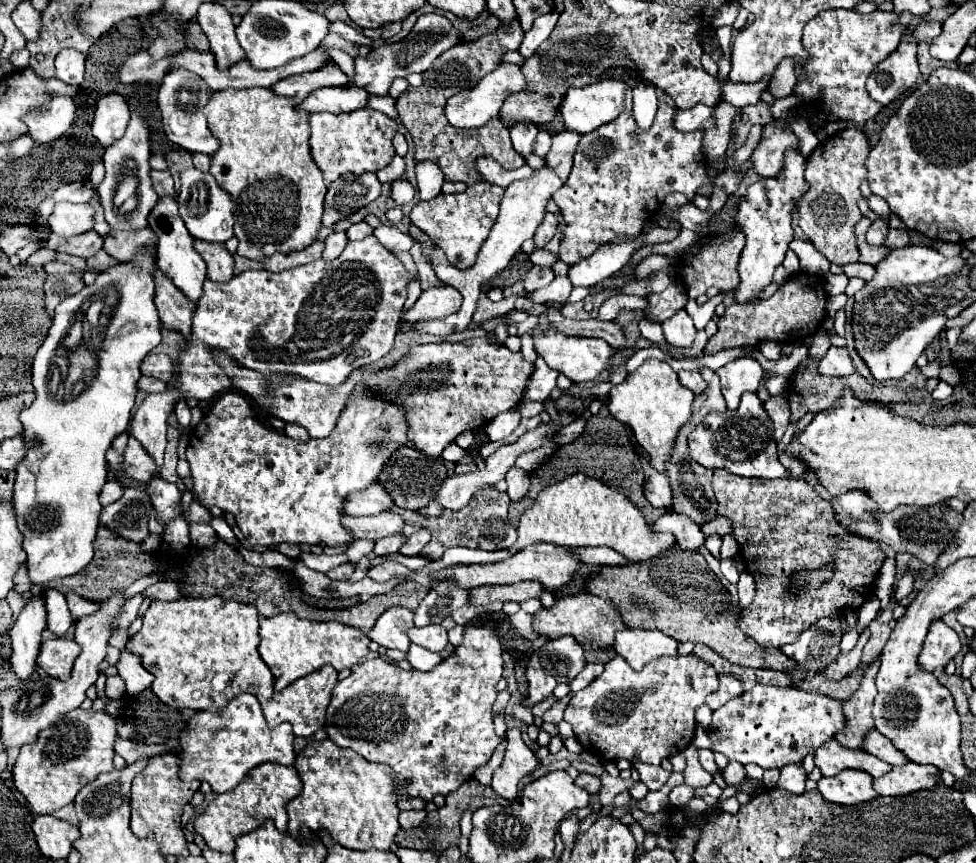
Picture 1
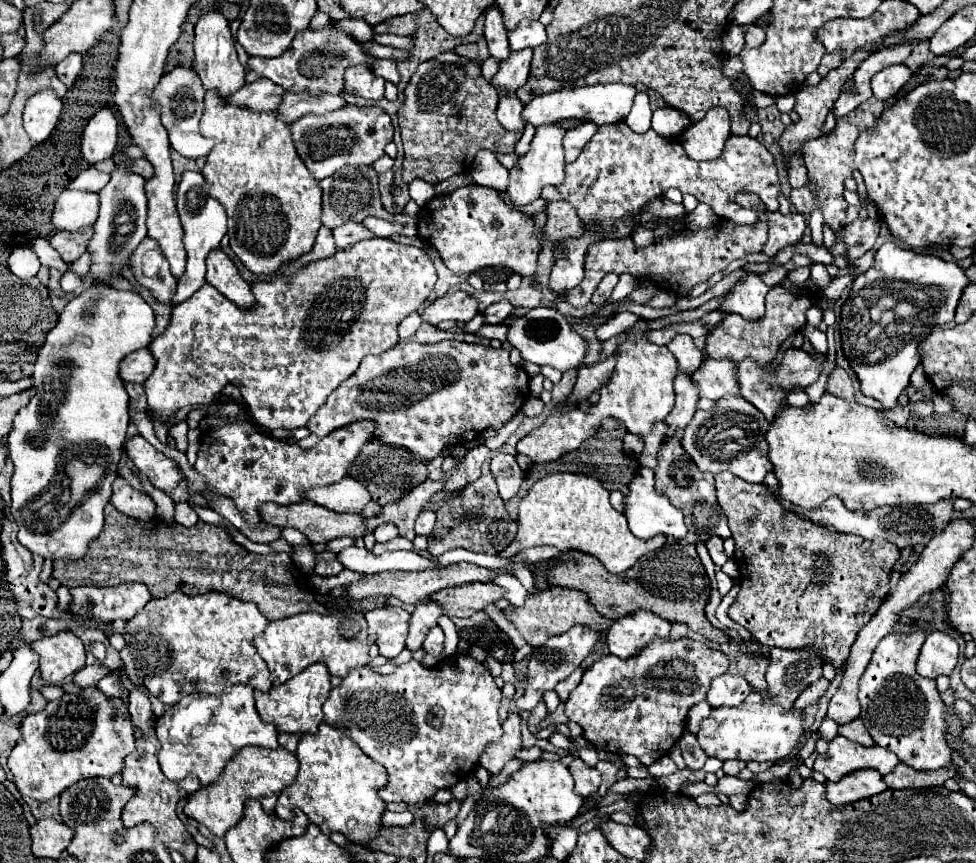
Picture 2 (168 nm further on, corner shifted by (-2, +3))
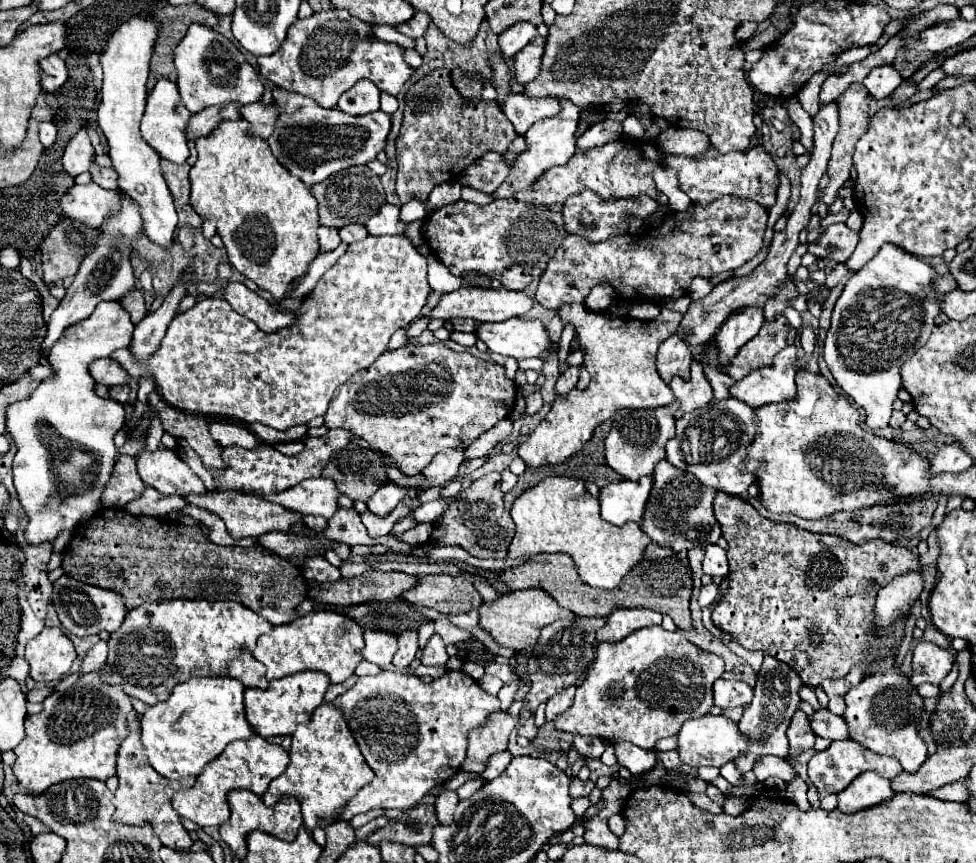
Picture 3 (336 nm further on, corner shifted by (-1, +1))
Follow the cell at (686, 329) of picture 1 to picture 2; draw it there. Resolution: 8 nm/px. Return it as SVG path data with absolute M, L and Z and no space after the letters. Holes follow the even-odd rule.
M679 334L675 336L669 344L667 344L669 352L675 356L677 364L679 364L679 370L685 372L687 376L691 376L699 366L701 366L701 360L703 360L703 354L701 350L693 344L693 338L691 336L685 336L685 334Z

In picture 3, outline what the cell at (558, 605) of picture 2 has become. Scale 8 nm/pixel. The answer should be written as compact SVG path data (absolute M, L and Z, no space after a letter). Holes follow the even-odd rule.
M544 590L510 592L510 594L504 594L504 596L500 596L498 600L490 602L490 604L484 602L480 606L480 626L486 628L500 646L514 648L518 652L526 650L526 648L532 648L540 638L540 630L544 626L552 624L554 620L562 620L562 618L572 620L572 618L576 618L576 614L572 614L568 608L562 608Z

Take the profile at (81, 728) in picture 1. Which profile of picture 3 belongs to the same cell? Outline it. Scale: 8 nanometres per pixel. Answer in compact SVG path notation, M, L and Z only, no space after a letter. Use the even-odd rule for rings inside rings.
M100 672L82 674L68 692L62 696L56 692L46 698L42 712L26 716L26 738L14 748L14 776L34 796L44 794L44 790L64 780L106 780L114 776L120 744L118 730L126 730L126 716L130 710L130 698L120 686L106 684Z

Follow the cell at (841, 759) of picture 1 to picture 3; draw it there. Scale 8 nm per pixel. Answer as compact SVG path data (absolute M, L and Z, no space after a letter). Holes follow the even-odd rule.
M852 740L832 742L826 750L816 752L810 758L810 762L808 762L808 776L818 786L820 798L824 798L826 794L838 794L838 792L842 792L856 776L860 776L866 770L872 770L872 772L880 774L882 778L892 780L896 774L902 772L902 766L900 766L900 762L896 762L896 758L880 756L880 754L864 748L860 742L852 742Z

